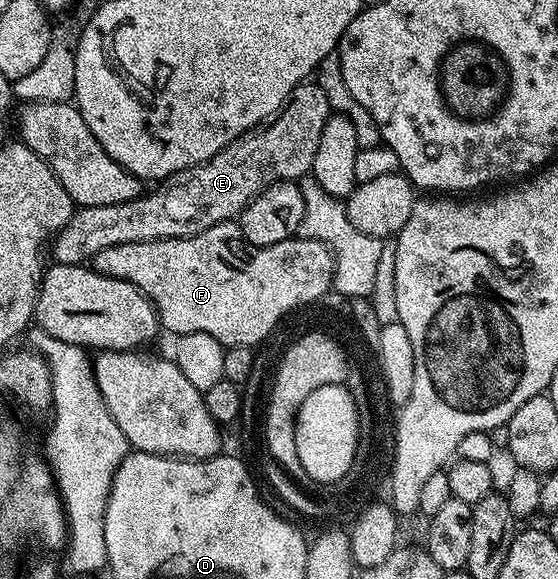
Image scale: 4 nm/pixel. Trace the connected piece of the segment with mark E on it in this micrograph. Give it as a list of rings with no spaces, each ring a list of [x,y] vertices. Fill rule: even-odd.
[[[315,81],[300,83],[292,91],[287,103],[276,112],[267,125],[261,125],[244,135],[239,135],[233,143],[226,145],[226,149],[210,157],[210,161],[167,175],[155,184],[156,191],[150,192],[149,195],[147,192],[134,201],[118,205],[76,207],[70,221],[66,221],[66,225],[50,244],[51,258],[66,265],[84,265],[95,255],[102,253],[102,249],[110,249],[110,245],[126,245],[155,239],[185,239],[202,233],[202,229],[210,229],[210,225],[235,220],[240,212],[246,209],[246,205],[250,205],[250,201],[270,185],[299,181],[311,172],[314,153],[318,153],[318,137],[322,137],[322,129],[326,129],[326,121],[333,111],[319,83]]]

